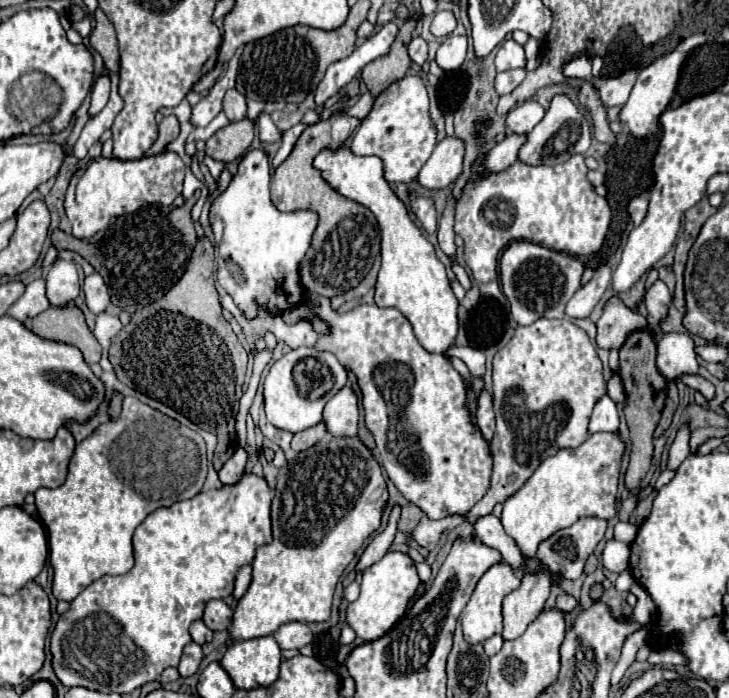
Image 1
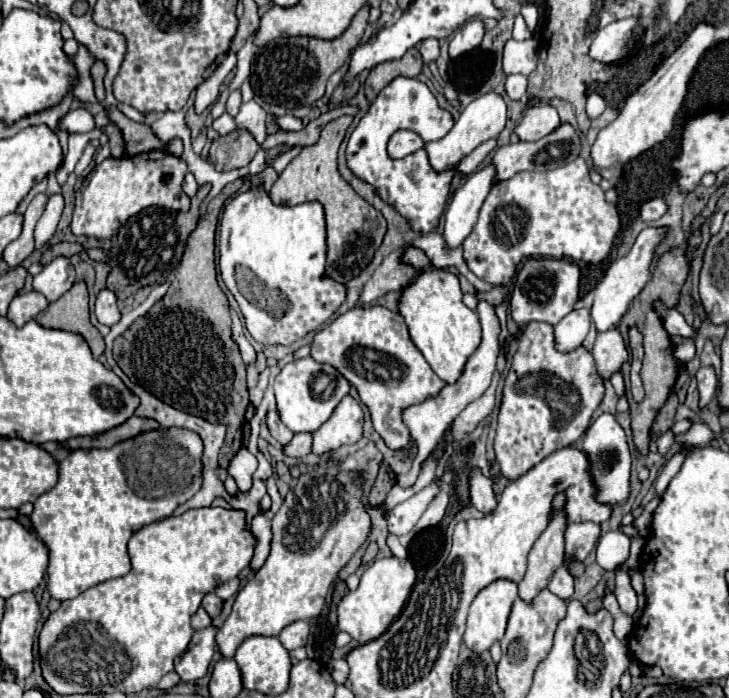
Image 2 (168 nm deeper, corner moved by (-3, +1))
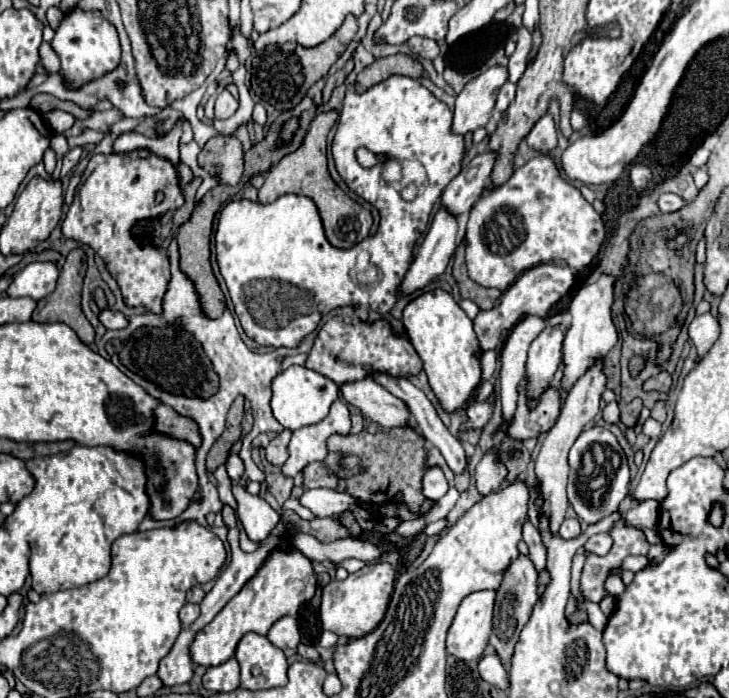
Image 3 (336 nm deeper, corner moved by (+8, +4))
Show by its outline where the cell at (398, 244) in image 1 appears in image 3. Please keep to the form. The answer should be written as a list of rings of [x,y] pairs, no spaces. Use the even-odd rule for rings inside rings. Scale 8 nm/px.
[[[445,290],[425,292],[403,310],[403,326],[423,360],[429,384],[445,412],[467,410],[481,386],[481,350],[473,322]]]

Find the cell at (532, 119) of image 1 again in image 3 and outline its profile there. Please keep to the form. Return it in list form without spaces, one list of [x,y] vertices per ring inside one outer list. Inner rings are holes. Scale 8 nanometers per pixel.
[[[545,114],[533,126],[533,130],[527,136],[527,144],[531,150],[541,152],[541,154],[549,154],[557,146],[557,132],[555,132],[555,122],[551,114]]]

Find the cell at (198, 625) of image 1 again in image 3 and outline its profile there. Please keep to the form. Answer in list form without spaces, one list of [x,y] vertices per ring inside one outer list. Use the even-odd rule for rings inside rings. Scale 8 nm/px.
[[[185,604],[181,608],[181,622],[183,622],[183,628],[189,628],[189,624],[193,624],[197,618],[199,618],[199,604]]]

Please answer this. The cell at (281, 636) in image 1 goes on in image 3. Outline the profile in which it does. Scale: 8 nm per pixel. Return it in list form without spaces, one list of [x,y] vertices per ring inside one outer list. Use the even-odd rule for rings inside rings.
[[[291,616],[279,618],[279,620],[271,626],[267,638],[269,638],[277,648],[281,648],[281,650],[297,648],[299,640],[301,640],[301,634],[299,634],[299,628],[297,628],[297,620],[291,618]]]

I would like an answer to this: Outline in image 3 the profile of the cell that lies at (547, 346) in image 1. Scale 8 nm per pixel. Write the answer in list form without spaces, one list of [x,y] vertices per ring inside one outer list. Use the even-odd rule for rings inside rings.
[[[525,380],[519,386],[519,404],[511,426],[503,424],[503,430],[513,440],[523,438],[537,438],[537,434],[547,432],[559,416],[559,390],[545,390],[539,398],[539,404],[535,410],[527,408],[527,394],[525,394]]]

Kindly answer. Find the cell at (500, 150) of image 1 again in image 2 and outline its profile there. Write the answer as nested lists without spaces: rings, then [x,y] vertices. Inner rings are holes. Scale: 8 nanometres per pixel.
[[[486,165],[480,171],[472,173],[468,181],[454,193],[454,199],[446,211],[444,233],[442,233],[448,247],[462,245],[462,241],[470,235],[478,219],[478,211],[488,191],[492,189],[494,181],[496,181],[496,167]]]

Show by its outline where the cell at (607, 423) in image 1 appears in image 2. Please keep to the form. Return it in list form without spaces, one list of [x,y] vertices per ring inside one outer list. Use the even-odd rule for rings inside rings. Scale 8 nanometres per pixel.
[[[602,413],[600,417],[594,419],[594,423],[588,427],[584,445],[582,449],[588,453],[592,461],[592,475],[594,483],[598,485],[598,501],[600,503],[610,503],[610,505],[622,505],[628,499],[630,491],[630,449],[626,441],[626,433],[616,421],[616,415],[612,413]]]

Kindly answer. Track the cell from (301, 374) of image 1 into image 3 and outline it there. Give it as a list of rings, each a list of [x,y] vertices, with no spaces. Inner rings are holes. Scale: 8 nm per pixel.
[[[291,366],[285,372],[277,374],[277,378],[273,380],[271,408],[273,408],[273,416],[283,428],[297,430],[321,422],[329,414],[329,408],[337,400],[337,396],[339,396],[339,388],[337,384],[333,384],[333,380],[305,366]]]

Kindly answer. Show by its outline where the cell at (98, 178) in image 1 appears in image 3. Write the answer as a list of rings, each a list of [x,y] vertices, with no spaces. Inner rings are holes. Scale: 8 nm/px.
[[[149,150],[107,156],[97,154],[89,162],[97,166],[87,174],[75,204],[71,204],[63,220],[63,236],[89,244],[105,260],[127,306],[161,314],[161,300],[169,284],[169,256],[165,256],[165,250],[161,248],[137,244],[129,232],[137,220],[155,220],[157,216],[183,206],[177,168],[167,158],[159,158]]]

